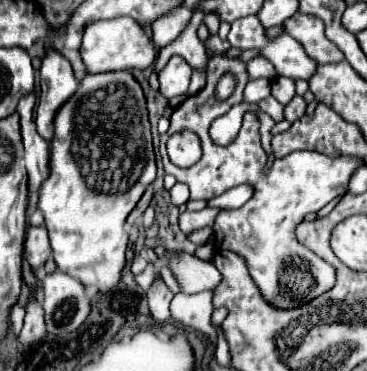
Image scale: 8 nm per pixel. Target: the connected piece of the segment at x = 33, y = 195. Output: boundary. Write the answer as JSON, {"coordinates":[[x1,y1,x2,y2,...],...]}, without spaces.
{"coordinates":[[28,93,20,97,18,101,18,115,20,115,20,129,22,129,22,143,24,143,24,159,26,159,26,171,28,171,28,189,30,189,30,203,28,203,28,215,36,209,38,203,38,185,46,179,48,173,48,161,50,161,50,149,48,141,44,141,36,125,32,121,32,109,34,109,36,97,34,93]]}

